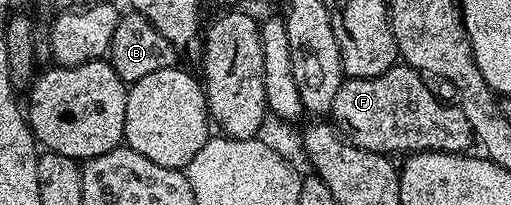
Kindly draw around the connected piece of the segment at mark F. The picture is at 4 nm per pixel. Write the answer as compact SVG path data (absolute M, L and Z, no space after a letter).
M396 64L388 72L375 78L346 78L332 100L329 117L339 134L345 136L354 145L371 150L377 154L395 156L420 150L443 150L449 154L464 154L475 145L476 139L464 112L457 104L450 106L441 102L430 91L431 83L419 71L405 64Z

